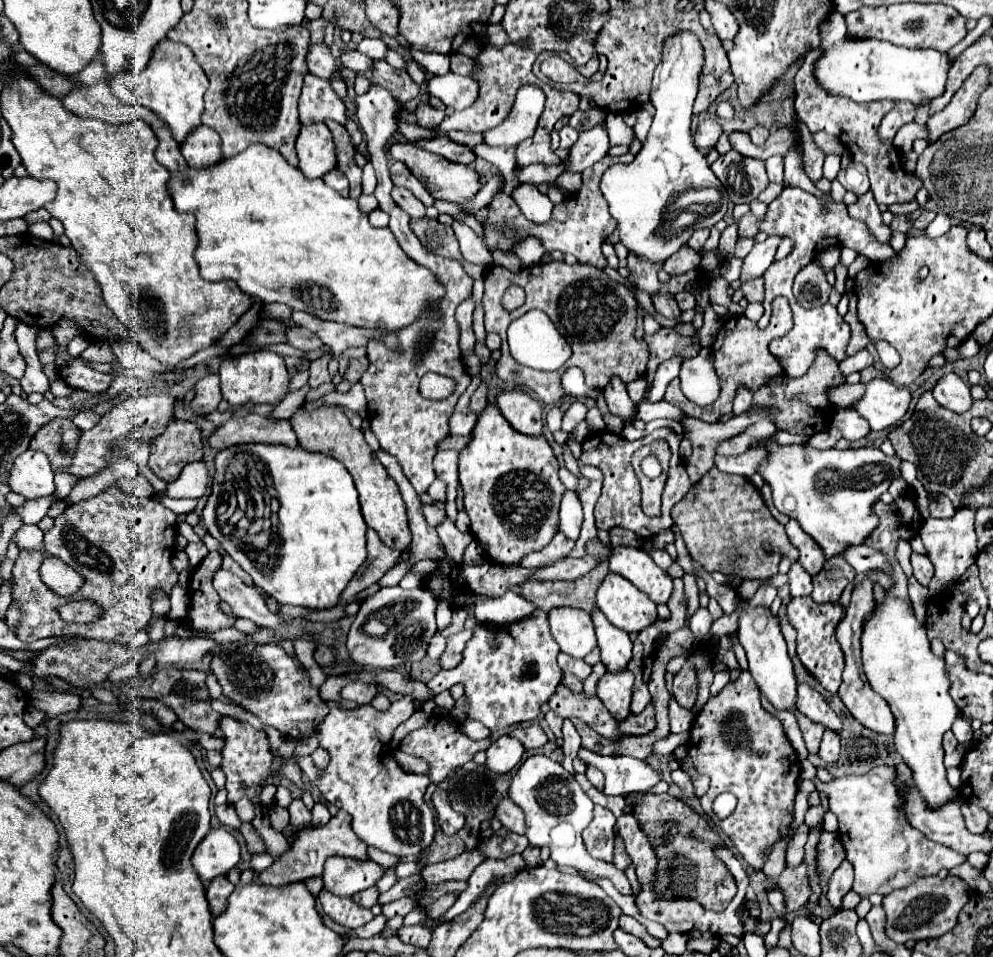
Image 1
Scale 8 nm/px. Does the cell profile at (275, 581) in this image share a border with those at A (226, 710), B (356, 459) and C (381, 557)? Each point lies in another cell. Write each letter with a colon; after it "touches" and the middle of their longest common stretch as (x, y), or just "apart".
A: apart
B: touches (347, 472)
C: touches (360, 568)

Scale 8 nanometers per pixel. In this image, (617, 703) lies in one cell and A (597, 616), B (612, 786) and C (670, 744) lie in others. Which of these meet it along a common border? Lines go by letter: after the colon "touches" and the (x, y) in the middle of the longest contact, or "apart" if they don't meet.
A: touches (616, 672)
B: apart
C: apart

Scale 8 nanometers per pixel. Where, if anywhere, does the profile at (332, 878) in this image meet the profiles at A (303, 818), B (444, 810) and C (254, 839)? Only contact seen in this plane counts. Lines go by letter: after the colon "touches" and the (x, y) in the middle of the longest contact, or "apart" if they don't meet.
A: apart
B: apart
C: apart

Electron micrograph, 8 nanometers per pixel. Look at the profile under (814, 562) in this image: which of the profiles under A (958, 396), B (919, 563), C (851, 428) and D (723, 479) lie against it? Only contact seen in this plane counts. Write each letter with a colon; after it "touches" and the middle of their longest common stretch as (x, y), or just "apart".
A: apart
B: apart
C: apart
D: touches (791, 543)

